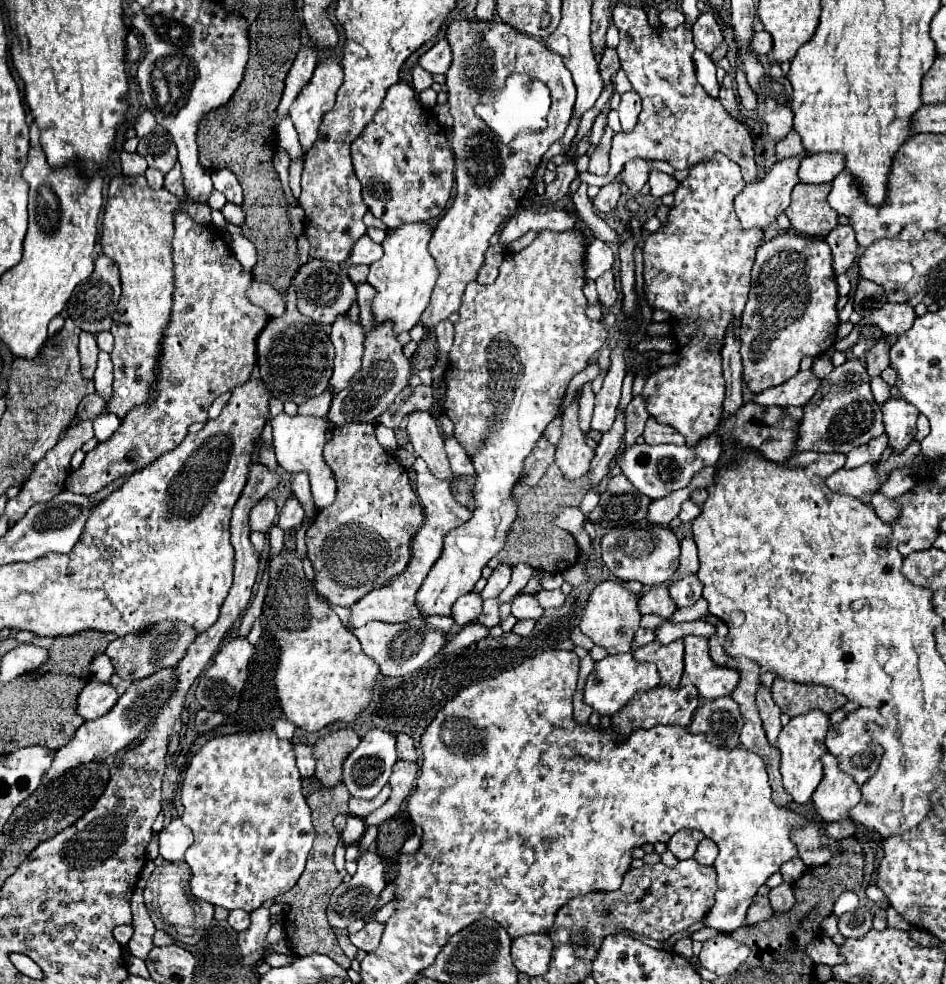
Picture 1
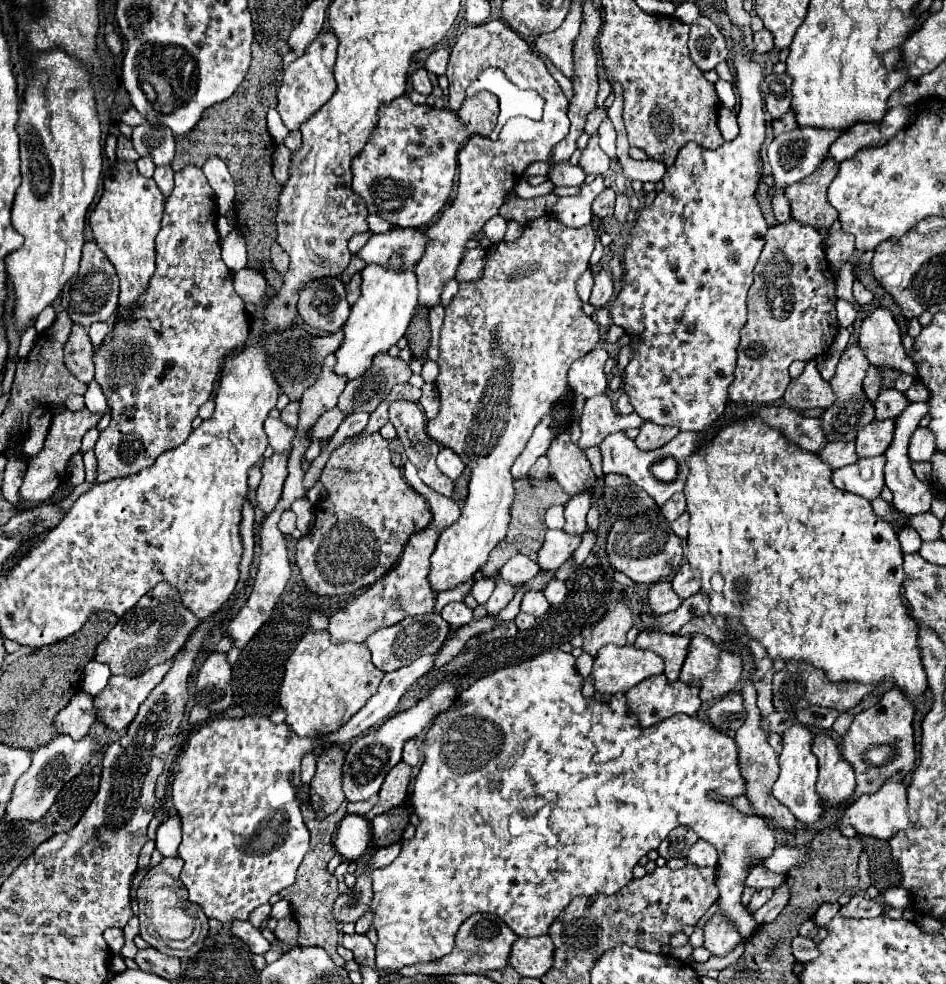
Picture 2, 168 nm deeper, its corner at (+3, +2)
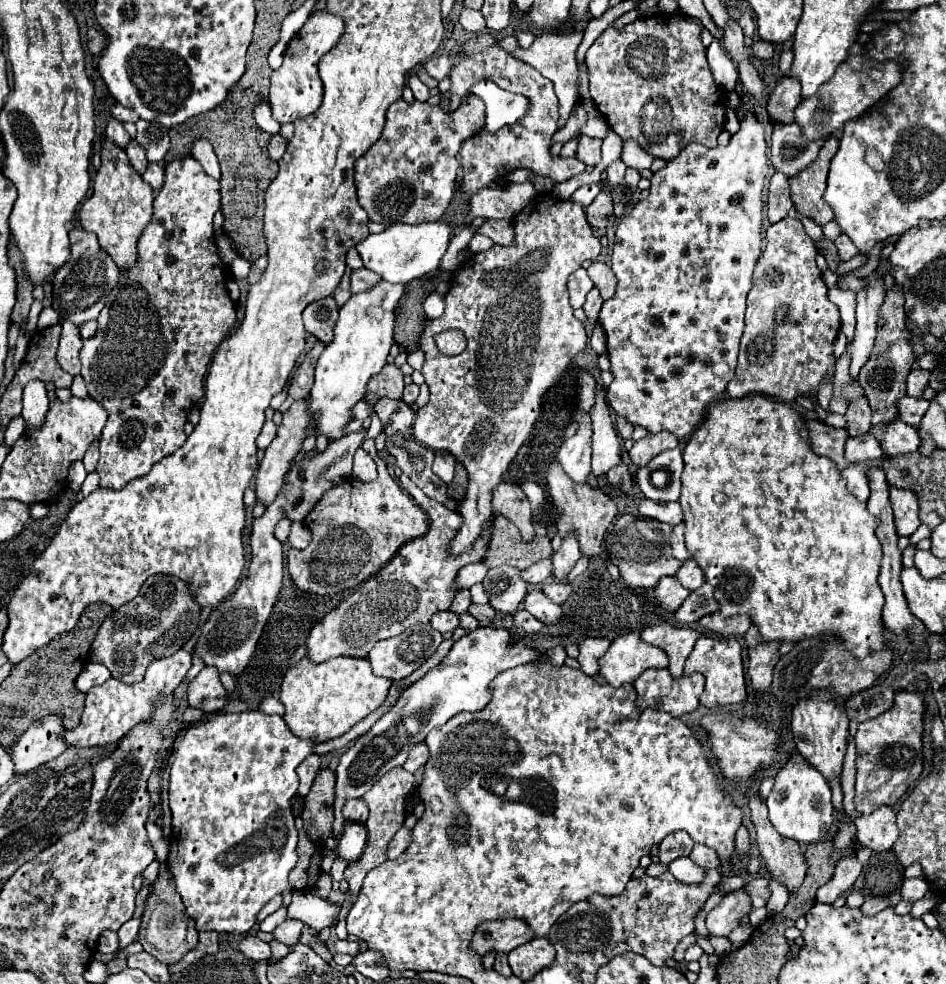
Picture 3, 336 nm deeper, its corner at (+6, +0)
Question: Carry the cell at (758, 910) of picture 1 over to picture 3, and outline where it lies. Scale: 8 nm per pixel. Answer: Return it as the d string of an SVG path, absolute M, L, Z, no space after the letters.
M753 878L747 882L747 890L751 894L751 900L753 900L753 908L759 908L759 906L765 906L769 896L771 896L771 888L769 888L769 880L767 878Z

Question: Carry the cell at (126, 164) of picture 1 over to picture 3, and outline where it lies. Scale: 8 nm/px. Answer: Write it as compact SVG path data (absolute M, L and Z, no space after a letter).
M111 118L109 120L109 124L107 124L107 130L105 130L105 134L107 134L107 138L109 140L113 140L117 146L121 146L121 148L125 148L127 146L127 142L129 142L129 132L123 128L123 124L119 122L119 120L115 120L115 118Z

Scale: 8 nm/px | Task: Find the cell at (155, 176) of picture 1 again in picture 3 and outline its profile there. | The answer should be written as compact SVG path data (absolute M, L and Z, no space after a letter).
M131 140L131 142L125 146L125 152L127 152L129 160L131 160L131 166L133 166L139 174L143 174L143 172L145 172L145 168L147 168L145 150L143 150L135 140Z

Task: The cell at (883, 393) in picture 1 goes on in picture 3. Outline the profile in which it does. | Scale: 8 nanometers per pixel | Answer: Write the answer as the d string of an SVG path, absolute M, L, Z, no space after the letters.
M905 396L901 398L899 402L899 418L911 426L919 426L923 414L927 412L929 408L929 402L927 400L919 400L919 398L911 398L911 396Z

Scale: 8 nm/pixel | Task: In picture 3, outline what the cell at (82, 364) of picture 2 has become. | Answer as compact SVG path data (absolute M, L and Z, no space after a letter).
M63 320L61 322L61 340L59 340L59 350L57 350L57 360L61 364L63 370L67 370L71 376L81 372L81 364L79 364L79 350L83 346L83 340L79 336L79 328L69 322Z

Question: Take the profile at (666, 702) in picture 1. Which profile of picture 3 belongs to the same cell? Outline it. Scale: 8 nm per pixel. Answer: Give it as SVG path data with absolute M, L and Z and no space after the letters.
M649 668L633 682L639 694L637 706L661 710L679 718L699 706L703 682L701 674L673 678L667 668Z

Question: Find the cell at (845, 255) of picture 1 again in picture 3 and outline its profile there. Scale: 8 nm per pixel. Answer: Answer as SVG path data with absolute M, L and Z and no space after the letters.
M841 234L841 236L835 240L835 246L837 246L839 258L841 258L843 262L845 262L845 260L851 260L853 256L857 256L857 254L859 254L857 246L853 246L853 242L851 242L845 234Z

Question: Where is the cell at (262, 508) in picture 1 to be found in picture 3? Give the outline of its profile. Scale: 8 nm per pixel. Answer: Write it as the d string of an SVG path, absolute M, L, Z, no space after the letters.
M305 400L293 402L291 408L287 412L283 412L283 422L281 422L281 426L277 430L277 438L269 444L269 448L265 450L263 460L259 462L259 470L257 470L257 478L255 478L255 492L257 492L257 498L265 506L269 506L277 498L277 494L279 494L279 490L283 486L283 478L285 478L285 474L287 474L293 458L301 450L301 444L303 444L305 436L307 436L305 434L307 426L309 426L309 414L307 414Z

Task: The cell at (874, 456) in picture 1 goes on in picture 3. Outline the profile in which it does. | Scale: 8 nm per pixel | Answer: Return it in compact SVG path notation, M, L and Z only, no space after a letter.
M897 418L897 422L889 422L887 426L879 426L871 430L875 438L879 438L881 448L889 456L899 456L899 454L909 454L919 448L919 434L917 428L905 424L903 420Z

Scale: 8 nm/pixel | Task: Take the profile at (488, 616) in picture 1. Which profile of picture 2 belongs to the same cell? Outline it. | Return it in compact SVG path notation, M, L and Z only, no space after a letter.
M496 574L496 590L490 596L490 600L486 602L486 610L488 614L498 614L500 610L504 610L508 606L508 602L514 598L514 586L506 584L498 574Z

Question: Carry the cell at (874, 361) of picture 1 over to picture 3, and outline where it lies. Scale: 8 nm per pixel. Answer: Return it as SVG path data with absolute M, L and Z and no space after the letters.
M865 398L853 402L845 416L849 420L849 426L847 426L849 436L861 436L871 430L871 408Z

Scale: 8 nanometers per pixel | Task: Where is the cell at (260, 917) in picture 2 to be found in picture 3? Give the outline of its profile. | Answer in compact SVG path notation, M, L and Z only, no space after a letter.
M277 894L277 896L273 896L263 908L261 908L261 912L259 912L259 922L263 922L269 914L273 914L275 910L279 910L283 906L283 900L281 900L281 894Z

